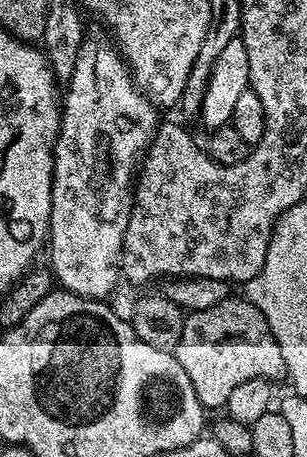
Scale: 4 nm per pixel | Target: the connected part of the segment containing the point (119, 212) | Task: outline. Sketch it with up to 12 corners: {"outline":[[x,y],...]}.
{"outline":[[112,42],[81,44],[53,146],[48,266],[117,287],[159,126]]}

